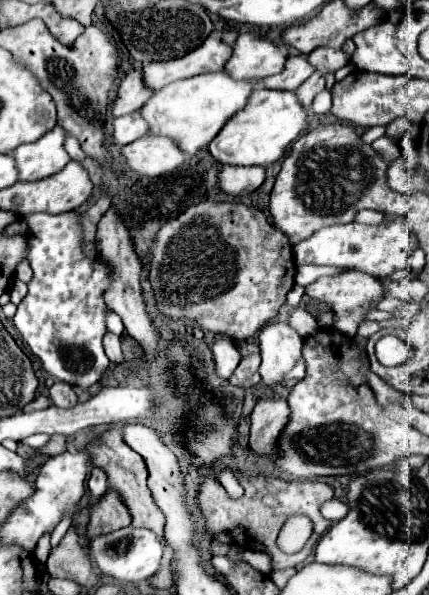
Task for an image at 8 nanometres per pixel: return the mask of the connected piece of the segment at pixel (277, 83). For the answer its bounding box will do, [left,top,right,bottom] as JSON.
[262,54,314,90]

